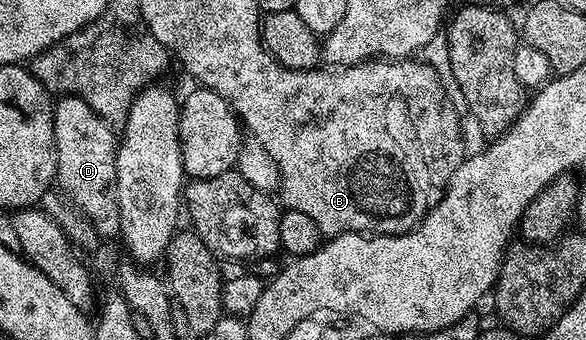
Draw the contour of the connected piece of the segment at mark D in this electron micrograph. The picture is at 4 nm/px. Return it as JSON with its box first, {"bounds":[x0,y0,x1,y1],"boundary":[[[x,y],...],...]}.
{"bounds":[54,95,120,238],"boundary":[[[61,95],[55,101],[54,142],[56,180],[65,196],[90,218],[102,238],[120,236],[120,207],[116,189],[116,150],[118,136],[109,124],[81,96]]]}

